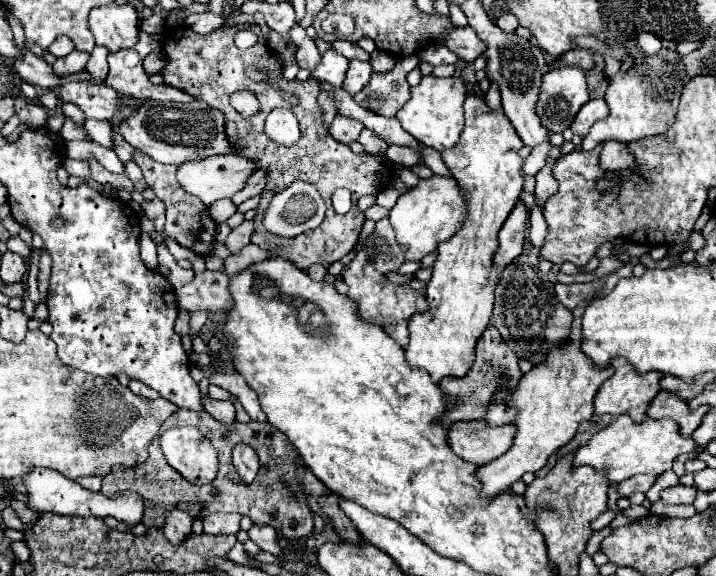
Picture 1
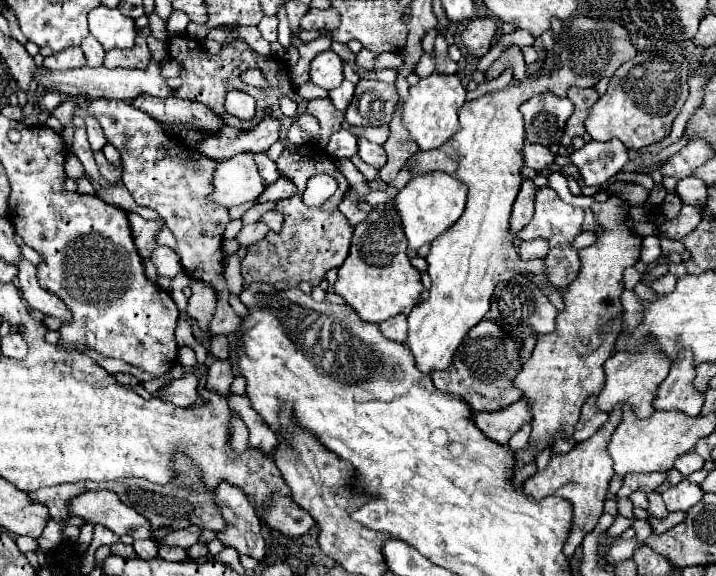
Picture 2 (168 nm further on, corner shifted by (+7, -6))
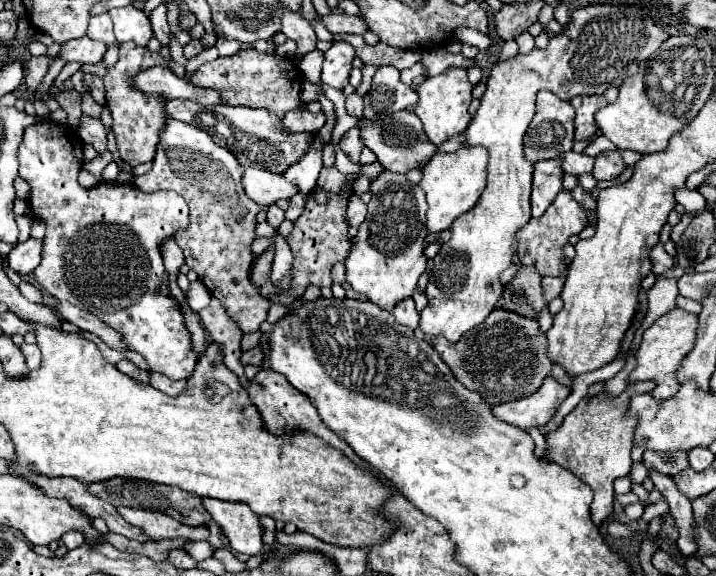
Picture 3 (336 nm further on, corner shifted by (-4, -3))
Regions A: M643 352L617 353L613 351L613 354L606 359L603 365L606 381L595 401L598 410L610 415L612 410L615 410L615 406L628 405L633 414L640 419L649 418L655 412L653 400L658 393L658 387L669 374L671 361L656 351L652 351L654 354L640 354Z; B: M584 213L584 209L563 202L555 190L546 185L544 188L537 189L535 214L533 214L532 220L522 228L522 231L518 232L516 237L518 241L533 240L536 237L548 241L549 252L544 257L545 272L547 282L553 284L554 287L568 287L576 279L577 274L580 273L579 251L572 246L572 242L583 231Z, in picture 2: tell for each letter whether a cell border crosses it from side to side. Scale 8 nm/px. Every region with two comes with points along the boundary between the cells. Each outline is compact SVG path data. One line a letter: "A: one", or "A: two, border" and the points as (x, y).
A: one
B: one

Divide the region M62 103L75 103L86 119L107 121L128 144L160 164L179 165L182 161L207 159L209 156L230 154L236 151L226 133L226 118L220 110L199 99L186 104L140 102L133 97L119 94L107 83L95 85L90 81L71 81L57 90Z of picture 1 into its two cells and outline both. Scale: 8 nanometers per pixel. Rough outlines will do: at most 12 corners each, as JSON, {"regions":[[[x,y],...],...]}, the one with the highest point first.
{"regions":[[[71,81],[57,90],[86,119],[118,127],[140,101],[107,83]],[[155,100],[114,131],[160,164],[236,151],[225,115]]]}

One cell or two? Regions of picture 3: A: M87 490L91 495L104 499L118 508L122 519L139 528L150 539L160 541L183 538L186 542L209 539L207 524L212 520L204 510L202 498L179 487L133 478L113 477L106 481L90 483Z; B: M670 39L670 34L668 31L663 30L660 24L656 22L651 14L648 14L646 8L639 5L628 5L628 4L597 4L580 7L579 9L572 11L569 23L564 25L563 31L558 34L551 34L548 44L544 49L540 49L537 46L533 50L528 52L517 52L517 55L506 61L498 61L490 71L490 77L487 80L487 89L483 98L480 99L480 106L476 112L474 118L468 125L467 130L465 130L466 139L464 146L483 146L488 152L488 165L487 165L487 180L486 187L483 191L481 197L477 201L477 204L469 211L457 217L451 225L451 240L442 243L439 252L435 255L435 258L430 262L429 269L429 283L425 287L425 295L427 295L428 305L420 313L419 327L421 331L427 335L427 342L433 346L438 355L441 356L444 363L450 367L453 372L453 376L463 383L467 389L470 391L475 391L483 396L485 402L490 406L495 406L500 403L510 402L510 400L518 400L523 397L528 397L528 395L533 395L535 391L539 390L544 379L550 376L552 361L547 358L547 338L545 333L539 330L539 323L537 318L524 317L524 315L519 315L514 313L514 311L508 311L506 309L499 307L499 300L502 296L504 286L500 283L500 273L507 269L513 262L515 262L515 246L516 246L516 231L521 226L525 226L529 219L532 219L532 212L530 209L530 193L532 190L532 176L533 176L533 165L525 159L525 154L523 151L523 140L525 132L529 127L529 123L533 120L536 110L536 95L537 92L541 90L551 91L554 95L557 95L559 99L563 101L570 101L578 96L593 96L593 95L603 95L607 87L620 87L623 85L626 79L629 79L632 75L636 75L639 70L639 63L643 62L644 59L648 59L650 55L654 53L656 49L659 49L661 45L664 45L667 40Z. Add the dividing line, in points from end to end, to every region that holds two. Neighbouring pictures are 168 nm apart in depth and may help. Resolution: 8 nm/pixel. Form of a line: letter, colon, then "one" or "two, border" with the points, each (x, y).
A: two, border (118, 508), (122, 505), (146, 508), (148, 510), (160, 511), (187, 525), (206, 525)
B: two, border (498, 307), (454, 342), (440, 334), (427, 337)

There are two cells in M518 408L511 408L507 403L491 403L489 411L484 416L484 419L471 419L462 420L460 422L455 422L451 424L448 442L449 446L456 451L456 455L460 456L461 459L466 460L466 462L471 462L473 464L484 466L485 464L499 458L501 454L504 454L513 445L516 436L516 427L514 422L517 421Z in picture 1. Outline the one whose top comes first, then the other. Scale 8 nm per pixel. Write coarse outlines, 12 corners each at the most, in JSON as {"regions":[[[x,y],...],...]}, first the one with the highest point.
{"regions":[[[491,403],[484,420],[490,426],[517,421],[518,408]],[[514,423],[451,424],[448,442],[480,467],[507,452]]]}

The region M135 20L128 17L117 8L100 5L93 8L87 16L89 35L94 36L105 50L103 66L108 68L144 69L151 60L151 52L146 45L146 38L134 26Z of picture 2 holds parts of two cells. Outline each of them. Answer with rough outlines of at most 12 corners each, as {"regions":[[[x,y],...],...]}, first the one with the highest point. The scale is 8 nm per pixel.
{"regions":[[[100,5],[87,16],[89,35],[105,51],[134,46],[135,20]],[[144,34],[134,46],[105,51],[103,66],[144,69],[151,60]]]}

